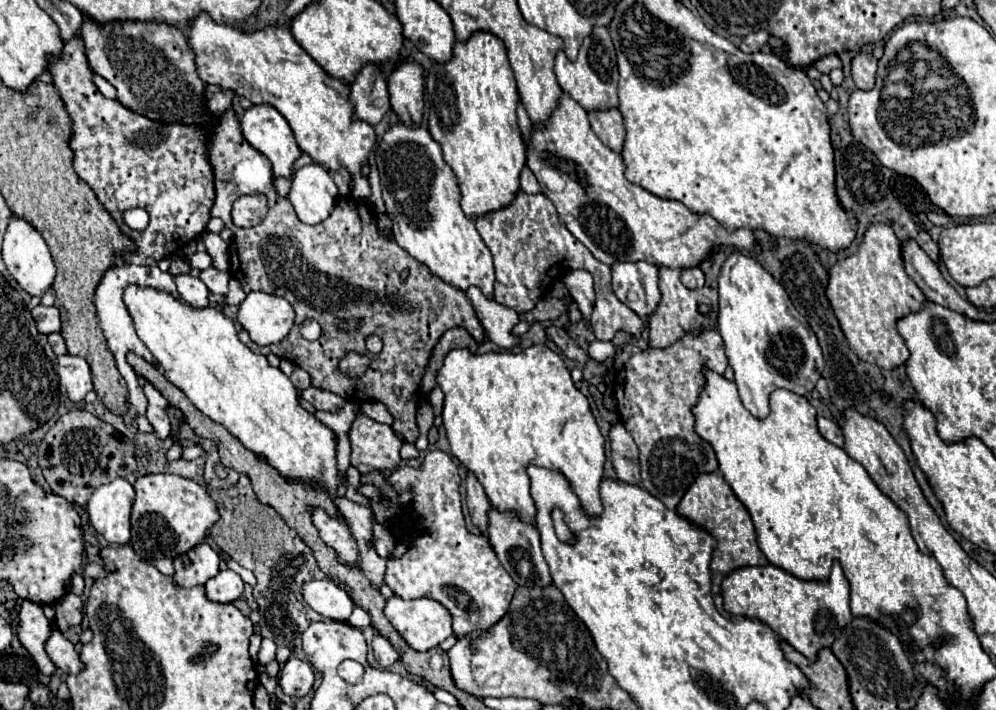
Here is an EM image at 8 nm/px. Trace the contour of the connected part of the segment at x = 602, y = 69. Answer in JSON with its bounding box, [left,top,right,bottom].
[554,27,618,111]

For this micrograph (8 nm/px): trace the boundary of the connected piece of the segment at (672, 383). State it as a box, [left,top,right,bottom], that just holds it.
[616,329,728,509]

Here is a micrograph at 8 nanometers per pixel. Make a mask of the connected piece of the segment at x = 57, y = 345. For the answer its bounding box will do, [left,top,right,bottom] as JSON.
[48,333,66,355]

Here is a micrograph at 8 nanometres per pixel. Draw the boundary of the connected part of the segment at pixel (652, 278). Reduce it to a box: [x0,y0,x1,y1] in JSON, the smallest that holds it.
[610,261,660,315]

